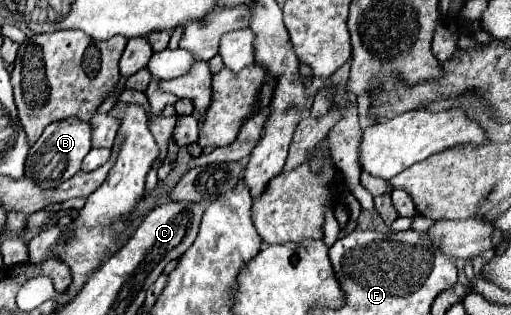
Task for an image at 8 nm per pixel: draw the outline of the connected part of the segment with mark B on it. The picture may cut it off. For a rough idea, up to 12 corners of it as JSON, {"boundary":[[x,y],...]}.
{"boundary":[[90,121],[50,123],[30,147],[26,175],[58,187],[90,151]]}

